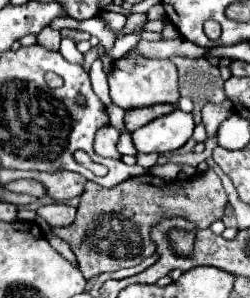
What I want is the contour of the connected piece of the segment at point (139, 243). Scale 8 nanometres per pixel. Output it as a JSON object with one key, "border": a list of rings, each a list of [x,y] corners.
{"border":[[[212,168],[182,182],[166,182],[152,174],[128,178],[114,188],[86,182],[76,220],[64,228],[52,228],[52,232],[70,244],[70,250],[78,260],[78,268],[88,280],[102,272],[140,264],[144,258],[152,256],[156,246],[148,234],[150,226],[158,220],[166,216],[184,216],[198,228],[206,228],[224,216],[226,206],[226,192]]]}

